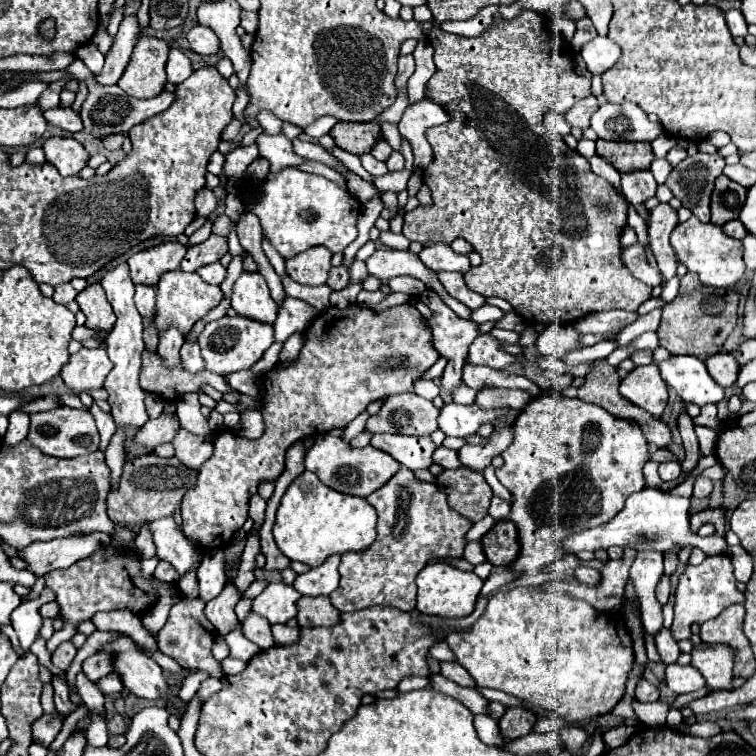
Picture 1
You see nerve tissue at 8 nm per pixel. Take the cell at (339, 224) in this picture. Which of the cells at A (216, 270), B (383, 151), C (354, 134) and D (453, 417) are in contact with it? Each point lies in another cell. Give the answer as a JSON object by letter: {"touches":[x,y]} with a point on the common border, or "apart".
{"A":"apart","B":"apart","C":"apart","D":"apart"}

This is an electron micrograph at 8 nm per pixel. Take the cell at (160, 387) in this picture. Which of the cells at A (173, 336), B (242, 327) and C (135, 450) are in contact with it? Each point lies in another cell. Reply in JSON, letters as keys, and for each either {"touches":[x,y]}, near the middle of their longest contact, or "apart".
{"A":{"touches":[165,361]},"B":{"touches":[215,373]},"C":{"touches":[139,372]}}

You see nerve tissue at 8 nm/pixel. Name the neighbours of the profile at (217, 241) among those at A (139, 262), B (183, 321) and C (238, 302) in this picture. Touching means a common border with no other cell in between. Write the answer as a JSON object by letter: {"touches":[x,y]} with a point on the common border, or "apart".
{"A":{"touches":[183,258]},"B":{"touches":[187,271]},"C":"apart"}

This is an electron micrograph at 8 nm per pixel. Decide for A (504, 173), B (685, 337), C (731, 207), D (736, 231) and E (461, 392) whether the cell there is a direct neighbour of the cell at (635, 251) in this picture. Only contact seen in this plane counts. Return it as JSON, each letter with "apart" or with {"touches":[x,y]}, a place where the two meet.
{"A":{"touches":[631,272]},"B":"apart","C":"apart","D":"apart","E":"apart"}

